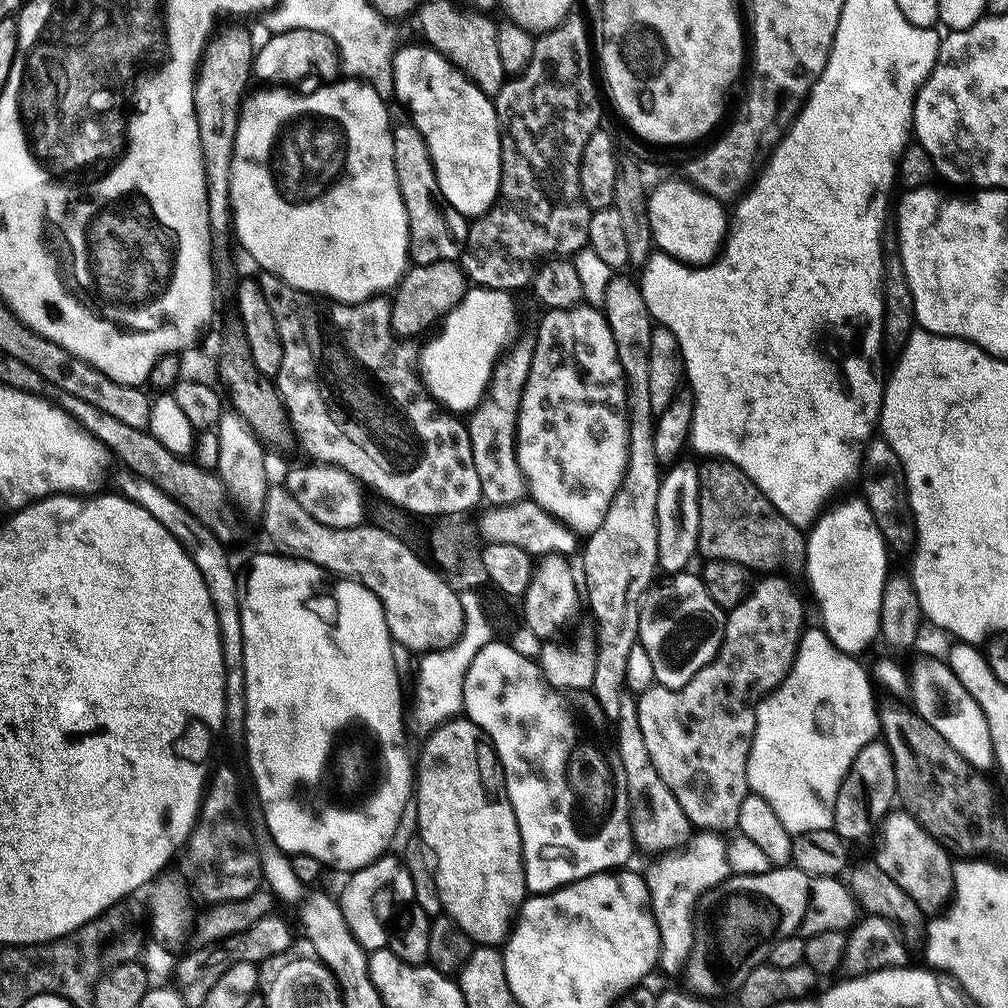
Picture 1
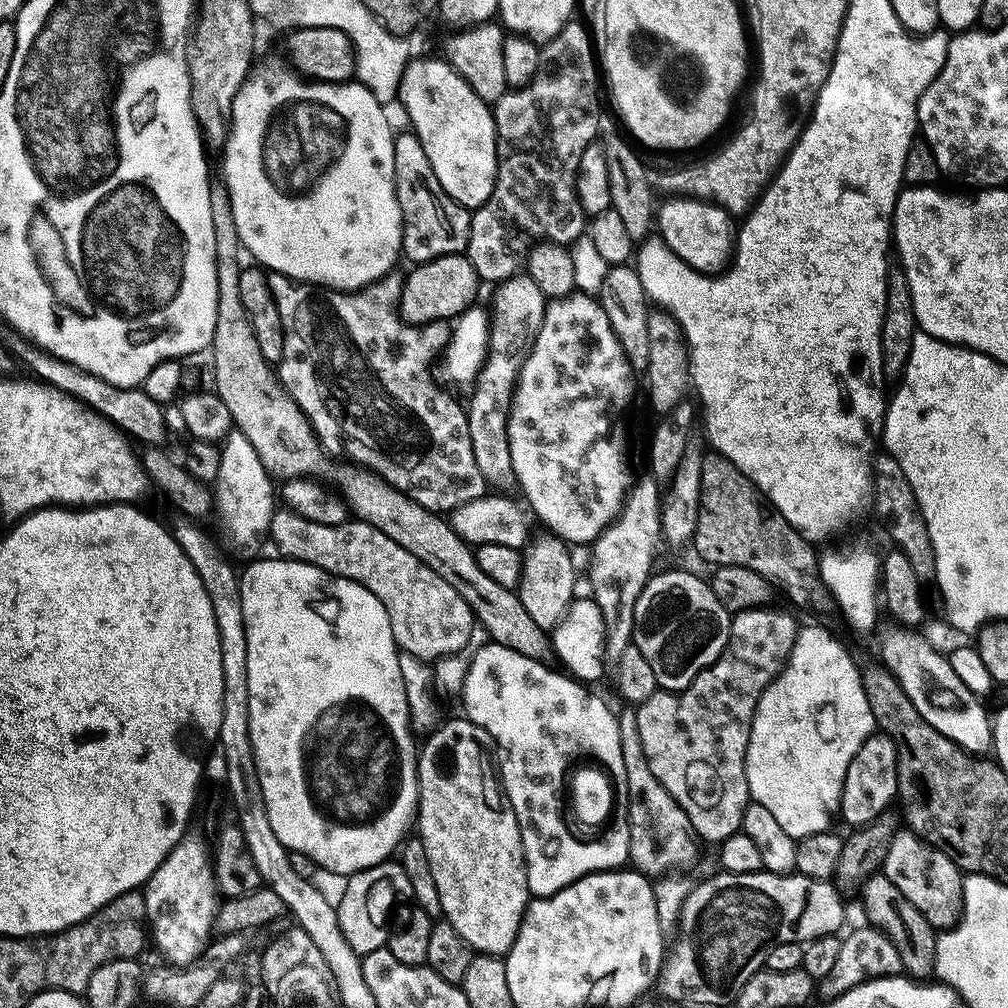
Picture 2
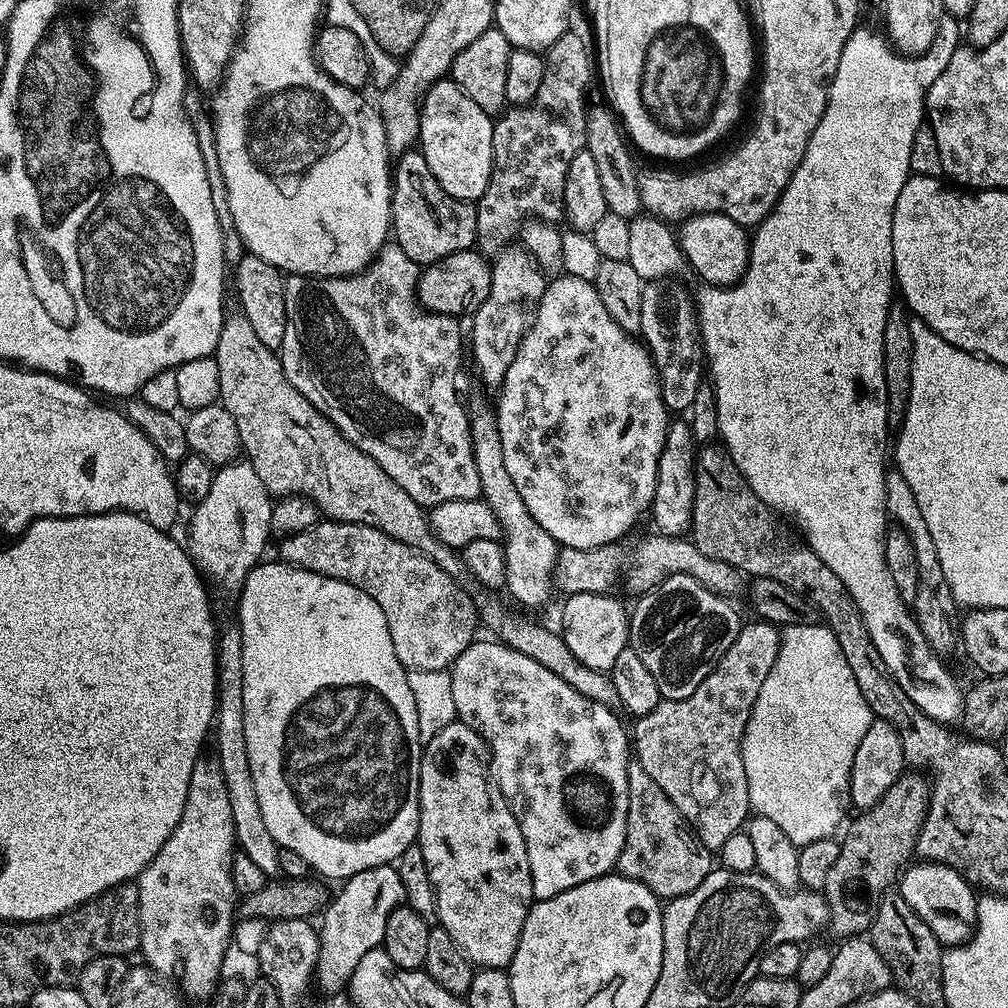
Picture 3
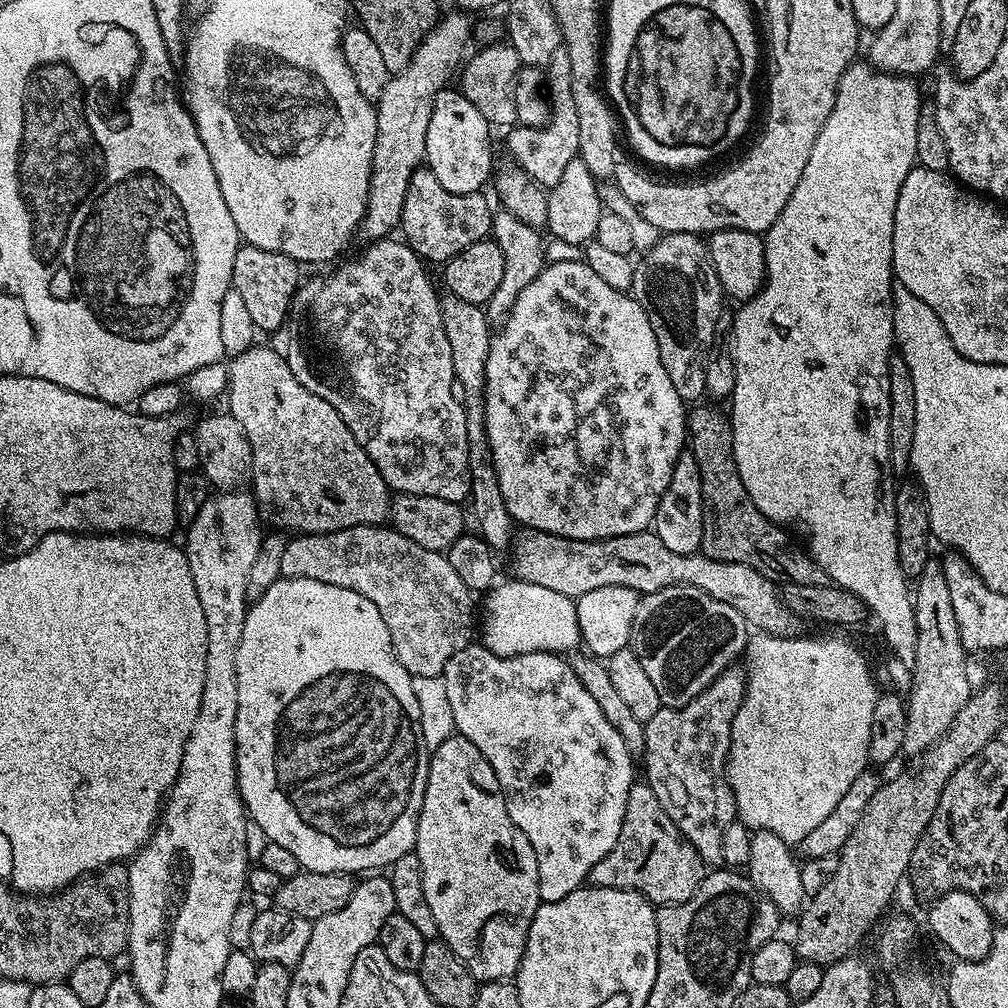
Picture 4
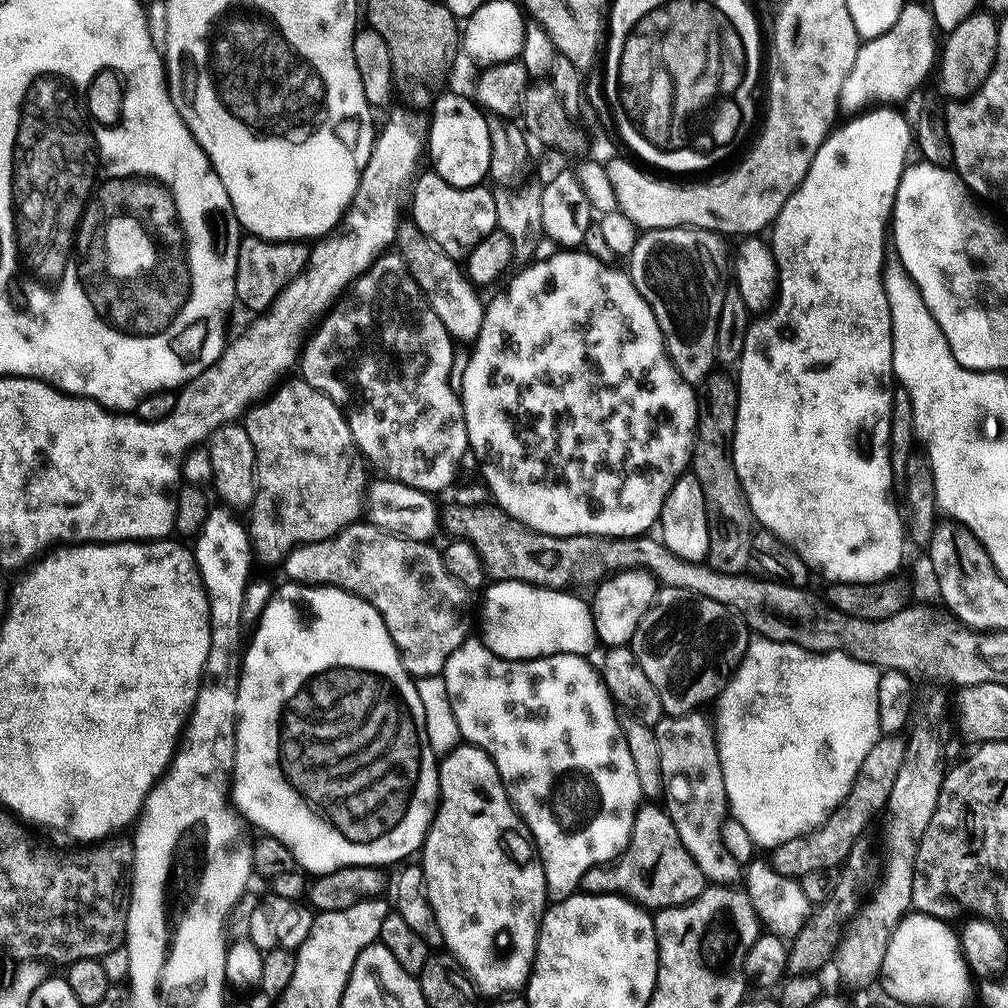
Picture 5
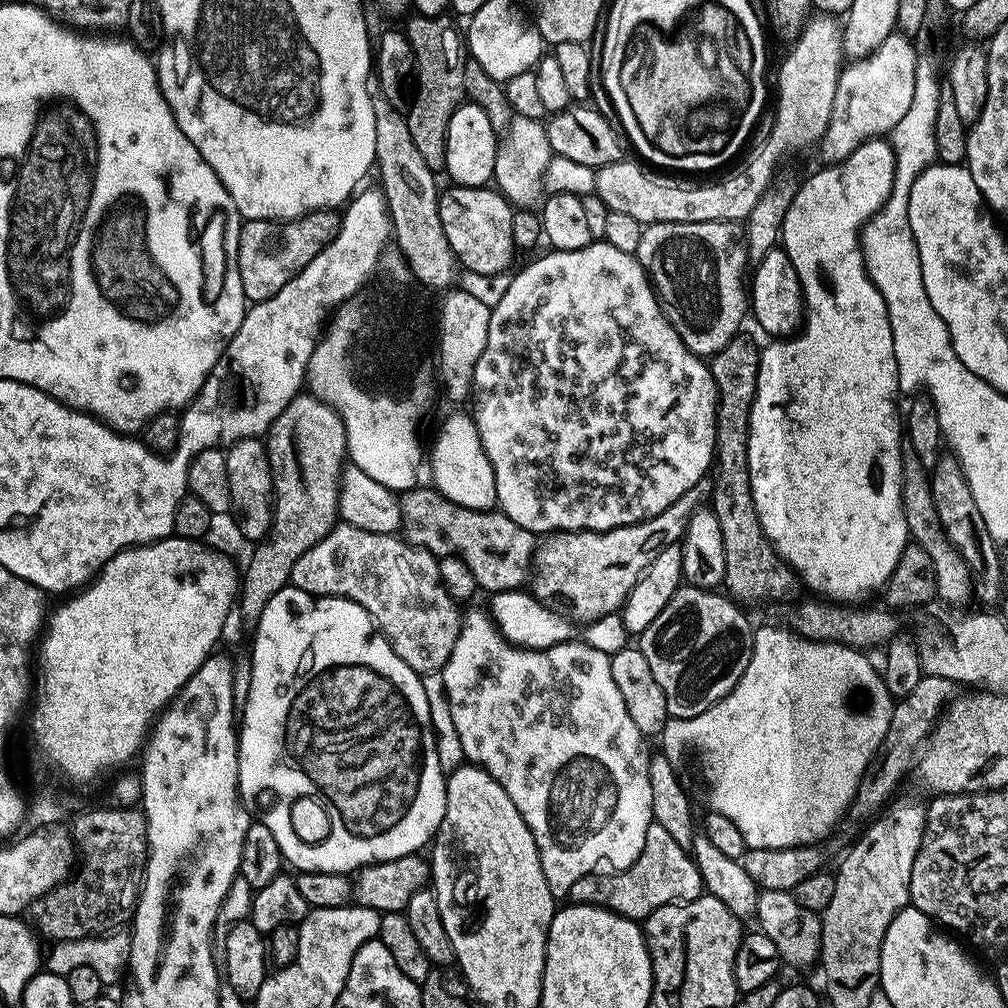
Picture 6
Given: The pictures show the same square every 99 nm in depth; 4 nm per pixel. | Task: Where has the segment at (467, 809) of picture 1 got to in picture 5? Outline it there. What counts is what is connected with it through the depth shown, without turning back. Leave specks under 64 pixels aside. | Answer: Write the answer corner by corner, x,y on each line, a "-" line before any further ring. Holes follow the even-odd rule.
461,742
438,764
440,770
440,802
436,816
424,839
422,867
424,888
428,891
438,930
442,930
444,948
468,973
481,997
504,998
525,987
532,972
540,920
550,901
546,890
546,874
524,820
517,814
500,781
491,756
478,746

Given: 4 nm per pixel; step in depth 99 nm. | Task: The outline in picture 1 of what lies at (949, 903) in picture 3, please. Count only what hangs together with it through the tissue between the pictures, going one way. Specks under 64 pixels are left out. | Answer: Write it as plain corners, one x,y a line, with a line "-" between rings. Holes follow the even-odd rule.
893,810
884,817
878,828
880,845
876,848
874,859
925,914
936,914
949,903
952,897
952,866
953,857
949,849
935,840
929,832
912,817
909,812
903,810

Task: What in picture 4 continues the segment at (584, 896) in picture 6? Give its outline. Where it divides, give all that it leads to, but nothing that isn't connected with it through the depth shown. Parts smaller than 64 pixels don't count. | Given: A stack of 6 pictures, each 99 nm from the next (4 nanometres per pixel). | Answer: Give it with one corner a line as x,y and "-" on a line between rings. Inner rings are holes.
634,782
626,798
626,814
614,850
590,870
587,883
593,888
630,890
645,896
653,906
681,904
698,890
706,875
703,858
670,822
658,794
646,782

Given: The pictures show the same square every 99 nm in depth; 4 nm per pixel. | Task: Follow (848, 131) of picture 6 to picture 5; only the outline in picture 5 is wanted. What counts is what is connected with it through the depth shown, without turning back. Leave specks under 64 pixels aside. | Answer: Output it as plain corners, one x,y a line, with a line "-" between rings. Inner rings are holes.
905,3
898,22
894,22
890,30
861,43
858,58
854,58
854,66
842,82
840,112
860,114
873,106
896,106
899,100
906,99
931,72
933,75
938,60
936,28
933,9
931,12
920,4

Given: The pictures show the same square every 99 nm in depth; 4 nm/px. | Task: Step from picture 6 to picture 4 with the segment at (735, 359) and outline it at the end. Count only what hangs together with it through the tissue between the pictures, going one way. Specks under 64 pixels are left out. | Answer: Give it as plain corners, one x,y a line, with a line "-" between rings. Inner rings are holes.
696,408
687,413
686,432
690,437
690,451
698,462
702,486
702,542
700,552
718,562
742,562
758,570
777,585
818,586
825,583
823,570
803,547
787,536
781,525
772,523
750,498
738,474
732,456
732,422
727,415
712,408

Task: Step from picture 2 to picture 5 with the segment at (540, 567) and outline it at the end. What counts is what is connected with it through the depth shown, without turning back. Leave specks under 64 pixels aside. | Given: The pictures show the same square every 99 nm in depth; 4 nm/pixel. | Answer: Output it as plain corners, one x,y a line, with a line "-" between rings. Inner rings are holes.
413,222
401,223
397,228
395,247
398,249
398,255
406,262
414,282
423,292
424,299
434,310
434,314
438,314
438,318
442,318
442,326
446,326
453,341
475,341
482,326
486,304
483,299
480,301
478,294
480,292
466,275
465,269

